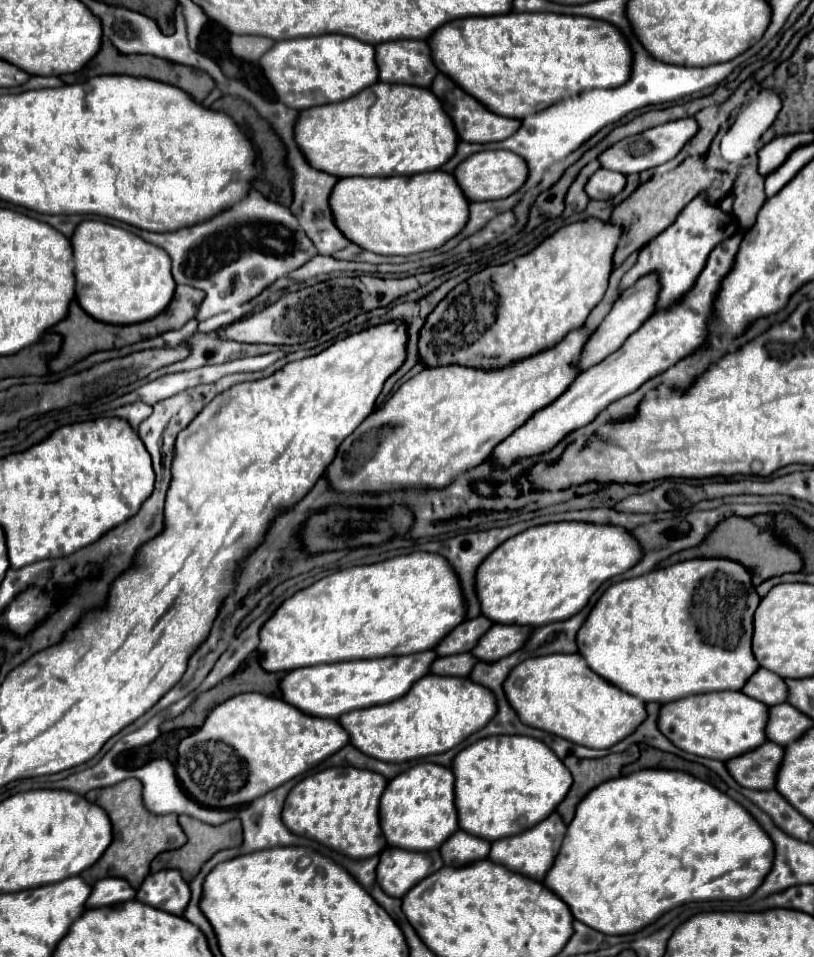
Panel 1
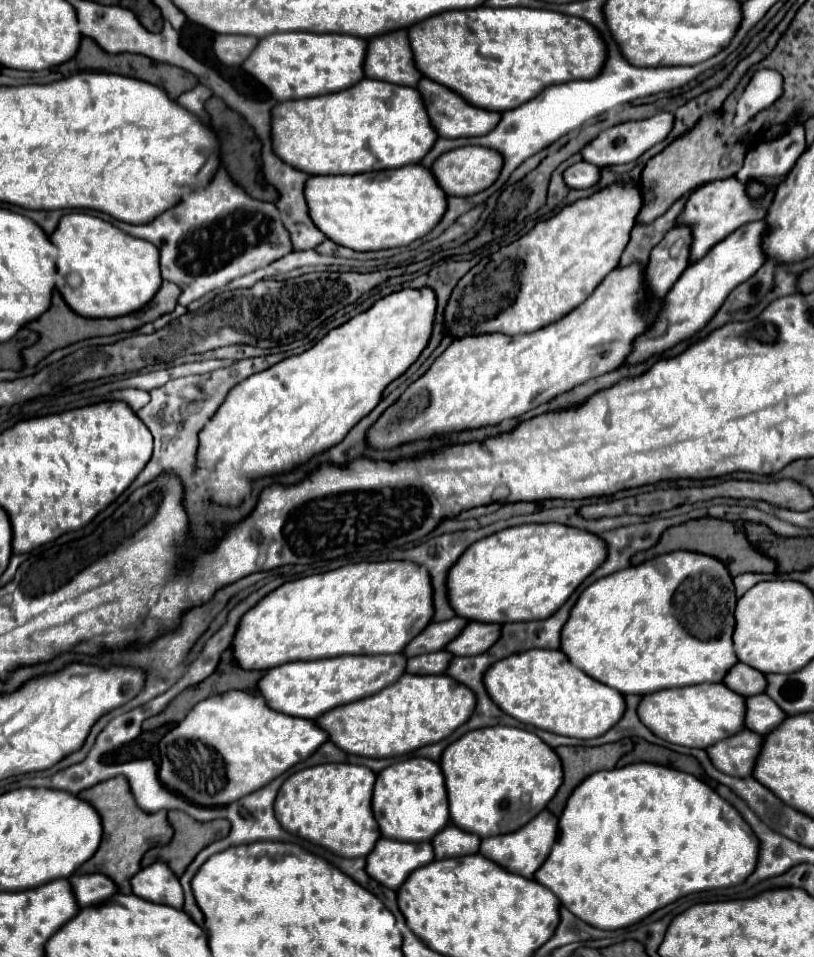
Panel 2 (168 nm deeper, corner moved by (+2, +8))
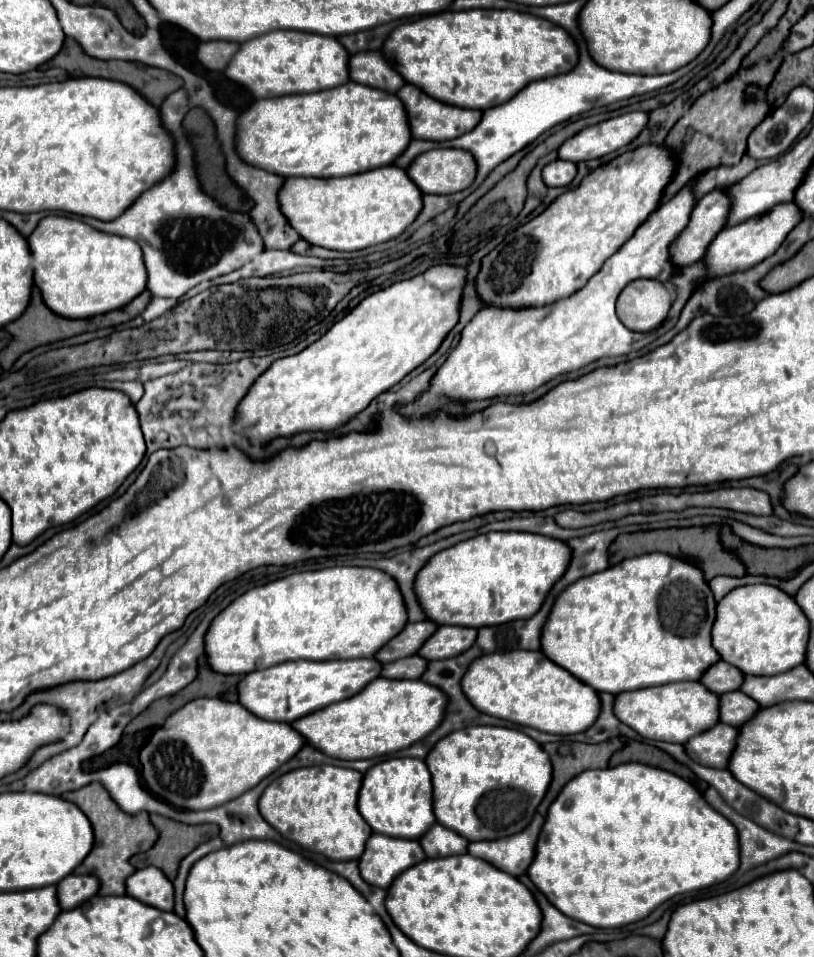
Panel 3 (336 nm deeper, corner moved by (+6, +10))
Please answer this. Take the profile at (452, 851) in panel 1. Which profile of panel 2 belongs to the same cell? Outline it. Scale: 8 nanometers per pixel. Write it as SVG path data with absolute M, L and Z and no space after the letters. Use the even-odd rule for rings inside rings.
M448 824L432 838L432 848L436 858L454 858L464 854L476 854L480 838L476 834L464 832L454 824Z

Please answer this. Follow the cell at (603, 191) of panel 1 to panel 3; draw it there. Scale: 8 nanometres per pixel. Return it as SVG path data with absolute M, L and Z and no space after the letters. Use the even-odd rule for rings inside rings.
M556 160L556 162L550 162L548 166L544 166L542 178L548 186L568 186L574 180L576 172L578 172L578 168L574 162Z

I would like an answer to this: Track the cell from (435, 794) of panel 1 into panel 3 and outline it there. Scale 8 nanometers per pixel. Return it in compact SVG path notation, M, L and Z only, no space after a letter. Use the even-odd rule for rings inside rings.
M388 758L372 766L362 780L358 810L378 834L396 838L420 838L436 822L432 810L432 778L420 758Z

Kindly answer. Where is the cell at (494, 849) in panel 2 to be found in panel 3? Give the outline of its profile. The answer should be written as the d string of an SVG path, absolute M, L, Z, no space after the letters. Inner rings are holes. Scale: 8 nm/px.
M536 814L528 824L528 828L524 828L516 836L504 836L500 840L470 842L468 854L482 858L512 876L522 876L526 874L528 866L534 860L536 842L538 842L542 824L544 824L544 818Z

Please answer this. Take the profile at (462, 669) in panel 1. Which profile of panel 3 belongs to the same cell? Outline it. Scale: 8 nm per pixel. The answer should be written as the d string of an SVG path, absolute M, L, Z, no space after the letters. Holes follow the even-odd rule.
M414 654L408 658L400 658L396 662L384 664L384 678L420 678L428 668L428 660Z

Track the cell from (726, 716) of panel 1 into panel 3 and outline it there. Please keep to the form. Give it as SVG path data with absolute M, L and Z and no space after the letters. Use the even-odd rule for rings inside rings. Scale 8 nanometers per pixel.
M702 682L664 684L618 694L614 714L644 738L686 744L692 736L702 734L720 722L720 696L710 692Z

